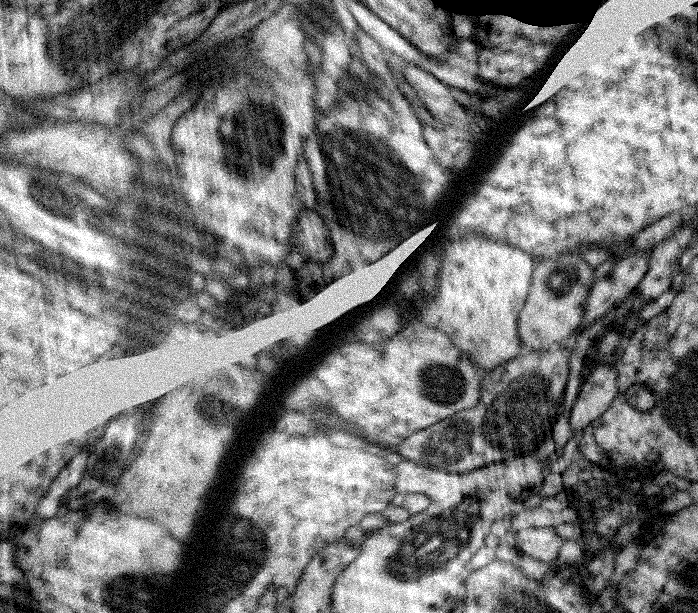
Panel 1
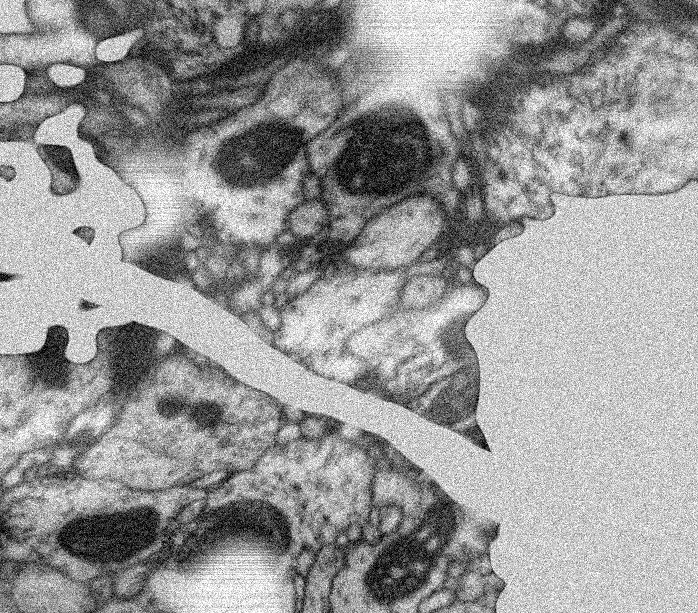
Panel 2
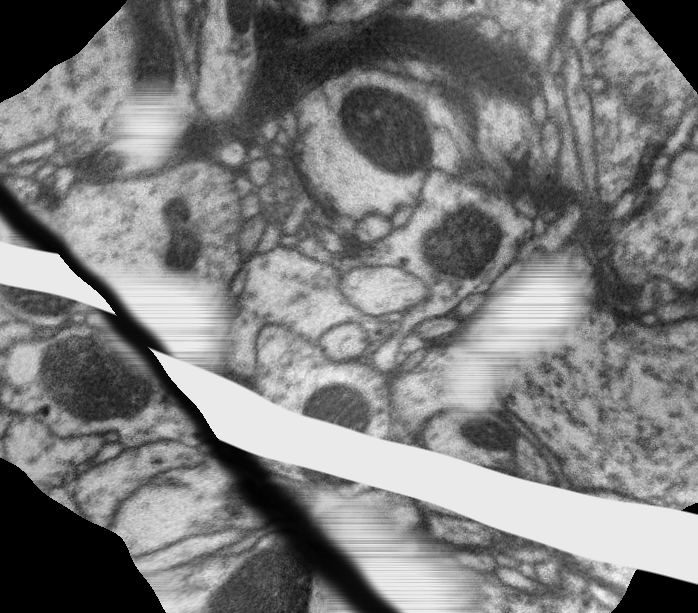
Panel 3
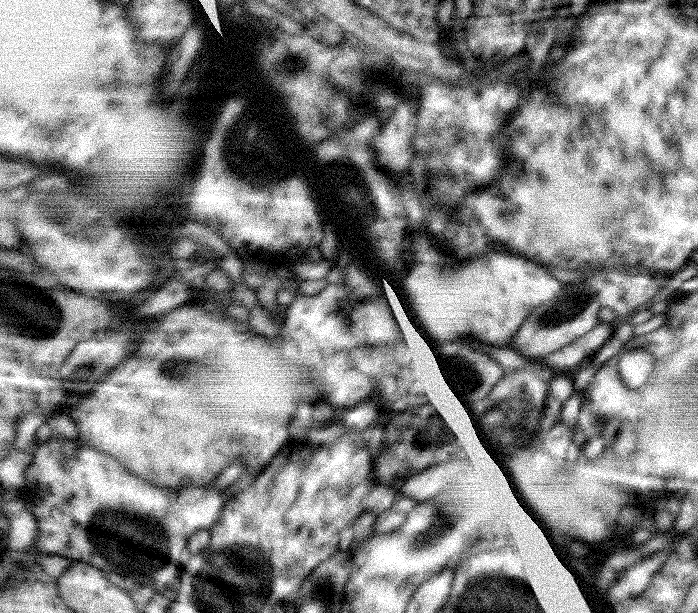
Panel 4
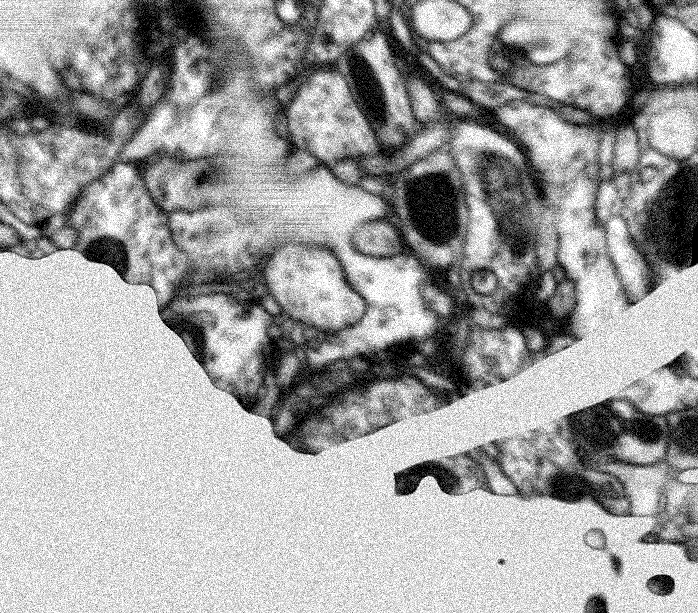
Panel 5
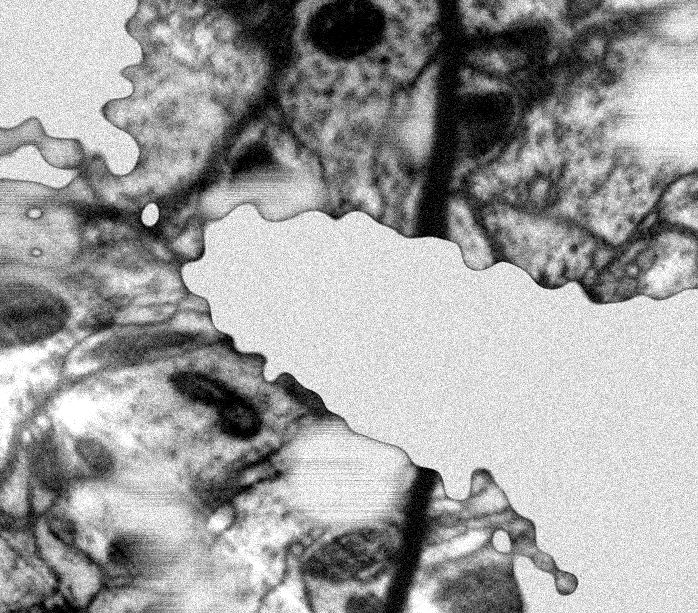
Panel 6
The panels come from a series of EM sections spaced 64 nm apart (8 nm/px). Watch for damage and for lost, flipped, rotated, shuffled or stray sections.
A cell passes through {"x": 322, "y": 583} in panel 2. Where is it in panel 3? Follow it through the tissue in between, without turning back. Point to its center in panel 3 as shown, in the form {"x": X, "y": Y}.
{"x": 101, "y": 487}

